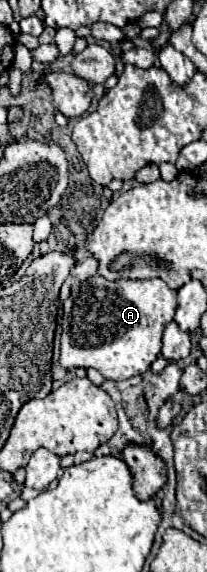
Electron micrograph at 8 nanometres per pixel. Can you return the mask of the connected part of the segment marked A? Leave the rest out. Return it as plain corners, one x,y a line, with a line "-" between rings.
91,277
71,291
71,297
63,303
63,333
61,333
61,365
65,369
73,367
93,367
105,379
123,381
145,373
151,363
161,353
163,329
173,321
177,307
177,291
167,287
161,279
147,281
107,281
103,277

